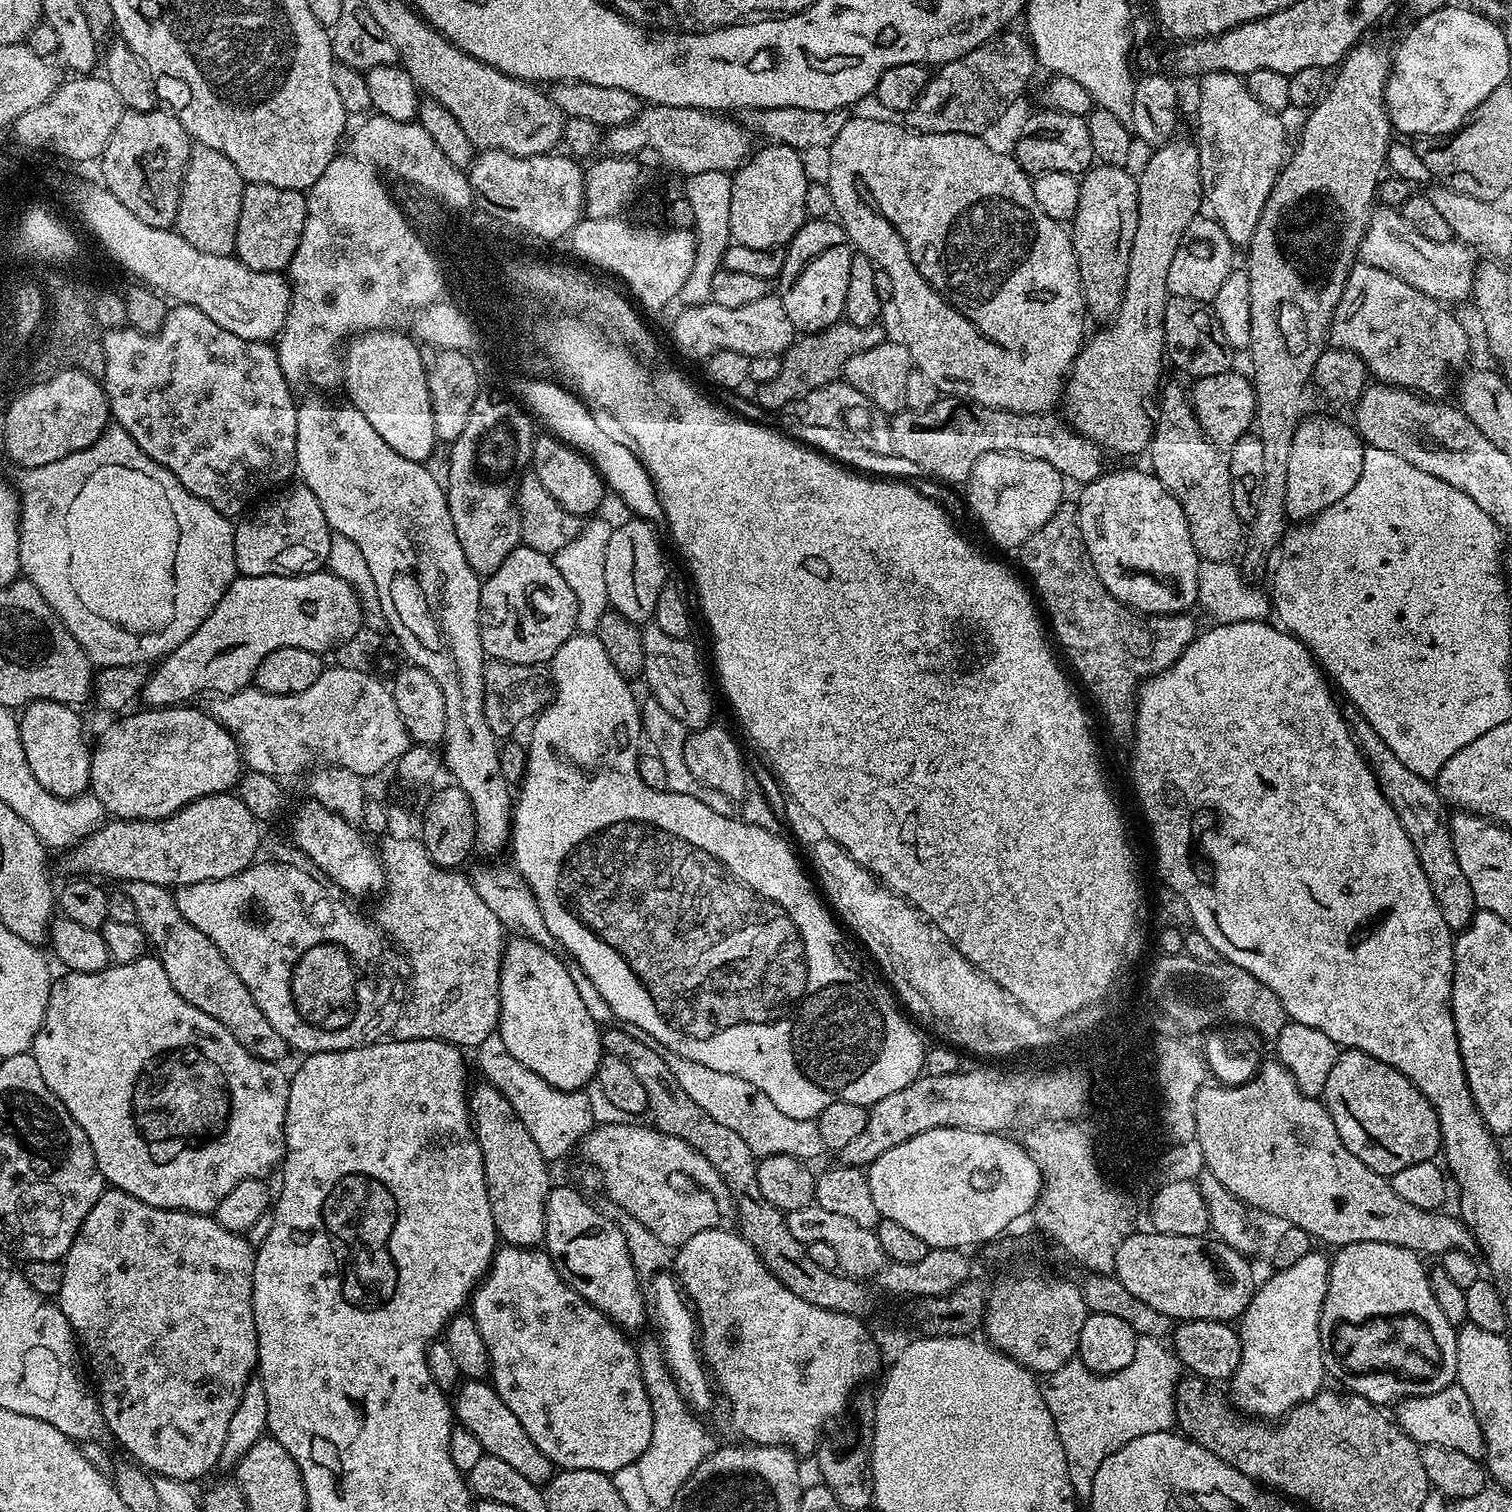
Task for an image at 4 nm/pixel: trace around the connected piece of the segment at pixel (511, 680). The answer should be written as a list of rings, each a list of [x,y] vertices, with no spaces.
[[[489,659],[484,665],[484,717],[497,738],[508,736],[520,723],[544,711],[554,695],[549,673],[539,664],[511,664]]]

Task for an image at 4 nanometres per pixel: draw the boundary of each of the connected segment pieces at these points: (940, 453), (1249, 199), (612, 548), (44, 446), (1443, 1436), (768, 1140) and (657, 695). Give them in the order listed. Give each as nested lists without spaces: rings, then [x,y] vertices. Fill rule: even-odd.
[[[945,395],[927,410],[901,410],[895,413],[890,420],[890,434],[894,438],[895,454],[914,462],[925,477],[937,476],[948,484],[963,485],[971,474],[973,466],[978,462],[978,458],[991,452],[1009,452],[1019,456],[1029,456],[1035,460],[1045,460],[1050,462],[1050,466],[1054,466],[1054,470],[1058,470],[1061,476],[1069,481],[1077,480],[1077,485],[1080,486],[1094,482],[1099,476],[1104,475],[1106,471],[1104,449],[1074,431],[1059,415],[1056,415],[1057,417],[1052,415],[1056,414],[987,408],[981,404],[974,404],[971,400]]]
[[[1205,72],[1198,83],[1200,97],[1194,117],[1194,143],[1200,150],[1202,196],[1232,245],[1247,246],[1252,243],[1258,218],[1286,163],[1284,124],[1277,113],[1264,108],[1262,102],[1250,94],[1247,83],[1239,76],[1229,72]]]
[[[629,519],[625,524],[617,523],[610,534],[610,546],[606,548],[606,590],[609,605],[615,612],[644,626],[652,620],[654,606],[658,606],[658,594],[662,594],[669,579],[668,568],[656,537],[657,529],[647,520]]]
[[[81,370],[77,375],[65,373],[63,376],[57,376],[51,383],[36,388],[30,396],[24,394],[19,403],[12,400],[7,405],[8,409],[4,412],[4,448],[14,463],[21,464],[21,469],[50,466],[50,462],[58,462],[72,452],[89,448],[100,437],[101,432],[109,427],[110,413],[104,385],[97,377],[95,380],[87,374],[87,371]]]
[[[1459,1383],[1449,1384],[1452,1385],[1442,1389],[1441,1392],[1432,1392],[1429,1396],[1412,1396],[1409,1400],[1402,1401],[1400,1405],[1397,1403],[1394,1419],[1405,1434],[1421,1446],[1425,1444],[1446,1446],[1454,1450],[1462,1450],[1462,1454],[1470,1454],[1470,1458],[1480,1460],[1484,1455],[1484,1435],[1482,1434],[1482,1426],[1474,1414],[1474,1406],[1470,1406],[1470,1398],[1466,1398],[1466,1390],[1462,1390]]]
[[[661,1047],[660,1053],[670,1066],[670,1071],[674,1073],[674,1078],[678,1078],[678,1086],[690,1094],[693,1102],[698,1102],[714,1122],[722,1122],[722,1126],[727,1126],[729,1130],[734,1130],[734,1134],[742,1137],[742,1142],[750,1146],[750,1150],[757,1158],[773,1156],[774,1154],[786,1154],[796,1156],[805,1162],[812,1162],[819,1152],[825,1151],[822,1142],[822,1134],[818,1134],[818,1126],[815,1120],[799,1120],[790,1118],[790,1114],[782,1114],[758,1086],[750,1086],[750,1082],[745,1082],[743,1078],[738,1078],[734,1074],[722,1074],[722,1070],[710,1070],[710,1066],[702,1066],[702,1062],[690,1062],[678,1054],[674,1054],[669,1048]]]
[[[655,626],[643,629],[645,662],[643,679],[648,679],[652,687],[651,695],[662,706],[662,710],[670,710],[678,722],[682,722],[689,730],[709,727],[712,720],[712,692],[708,689],[708,680],[704,677],[704,668],[700,665],[700,656],[692,645],[691,639],[679,640],[670,638],[670,634],[662,634]]]

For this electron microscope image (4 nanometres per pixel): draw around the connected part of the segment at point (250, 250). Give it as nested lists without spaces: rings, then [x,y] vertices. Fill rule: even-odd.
[[[248,184],[241,198],[241,214],[238,218],[235,257],[250,270],[283,273],[298,250],[298,242],[304,233],[308,213],[308,201],[304,192],[279,188],[269,184]]]

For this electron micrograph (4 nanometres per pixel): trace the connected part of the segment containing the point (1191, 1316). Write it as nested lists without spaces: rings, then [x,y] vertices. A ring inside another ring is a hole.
[[[1136,1230],[1127,1236],[1116,1255],[1114,1275],[1130,1293],[1176,1322],[1232,1322],[1243,1317],[1258,1287],[1257,1281],[1252,1281],[1249,1257],[1219,1238],[1208,1240],[1207,1235],[1171,1236],[1143,1231]]]

